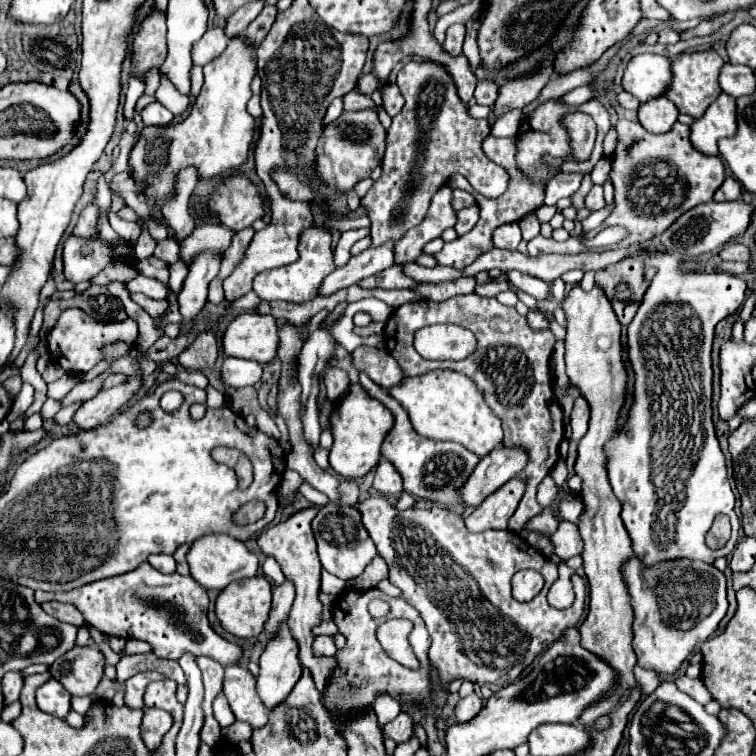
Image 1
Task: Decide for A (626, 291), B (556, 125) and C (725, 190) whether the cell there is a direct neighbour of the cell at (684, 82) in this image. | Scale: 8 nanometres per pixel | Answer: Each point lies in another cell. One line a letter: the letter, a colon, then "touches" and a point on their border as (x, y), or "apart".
A: apart
B: apart
C: apart

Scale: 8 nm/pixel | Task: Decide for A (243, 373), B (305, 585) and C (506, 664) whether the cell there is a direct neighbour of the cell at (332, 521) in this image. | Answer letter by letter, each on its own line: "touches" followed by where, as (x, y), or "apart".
A: apart
B: touches (315, 539)
C: touches (365, 528)

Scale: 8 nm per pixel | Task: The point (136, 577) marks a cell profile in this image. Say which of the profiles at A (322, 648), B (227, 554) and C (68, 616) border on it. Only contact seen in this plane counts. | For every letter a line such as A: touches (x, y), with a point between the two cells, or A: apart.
A: apart
B: touches (197, 582)
C: touches (66, 602)

